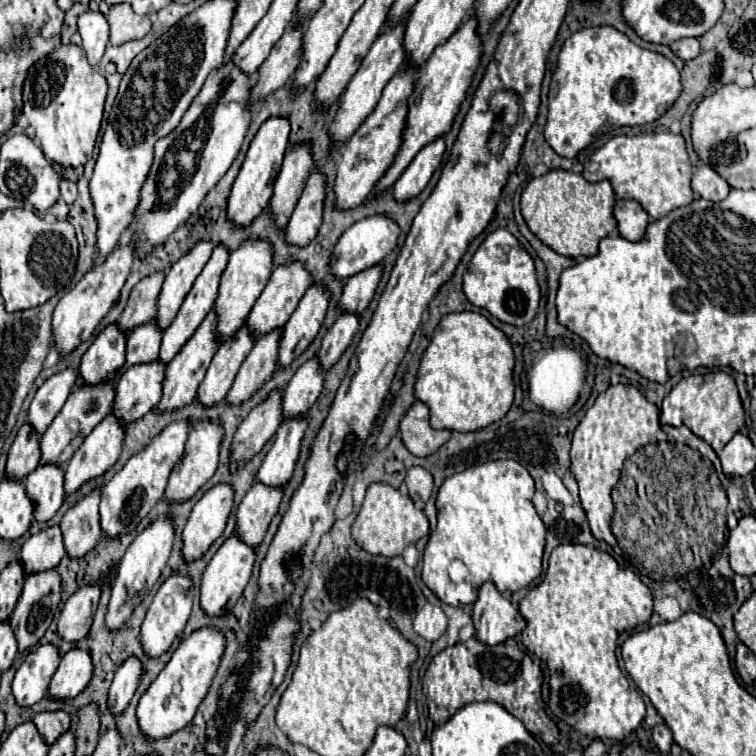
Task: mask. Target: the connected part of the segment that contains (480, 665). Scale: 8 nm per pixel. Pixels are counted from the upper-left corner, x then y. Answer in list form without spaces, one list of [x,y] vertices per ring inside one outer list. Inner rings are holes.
[[[477,637],[467,639],[465,643],[457,643],[437,653],[427,667],[423,689],[427,697],[429,717],[441,725],[455,715],[463,705],[473,701],[495,701],[503,705],[511,715],[523,721],[525,729],[539,737],[545,743],[559,741],[557,725],[547,717],[541,699],[541,667],[515,643],[515,639],[507,639],[499,645],[485,645]],[[505,667],[505,669],[501,669]]]

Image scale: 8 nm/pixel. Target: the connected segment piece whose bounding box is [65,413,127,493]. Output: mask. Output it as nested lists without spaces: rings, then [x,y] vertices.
[[[107,415],[81,443],[65,467],[65,491],[75,493],[85,481],[103,475],[119,459],[125,439],[125,423]]]

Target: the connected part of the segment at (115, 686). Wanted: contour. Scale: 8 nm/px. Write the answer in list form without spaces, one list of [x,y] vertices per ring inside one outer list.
[[[133,655],[127,657],[123,665],[117,669],[109,689],[109,707],[113,713],[121,713],[127,707],[135,689],[139,687],[141,677],[143,677],[143,663]]]

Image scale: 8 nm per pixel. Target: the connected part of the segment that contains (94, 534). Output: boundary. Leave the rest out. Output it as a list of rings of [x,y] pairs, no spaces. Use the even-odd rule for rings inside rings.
[[[91,491],[83,499],[79,499],[61,521],[65,549],[71,559],[83,557],[103,537],[99,527],[99,499],[101,491]]]

